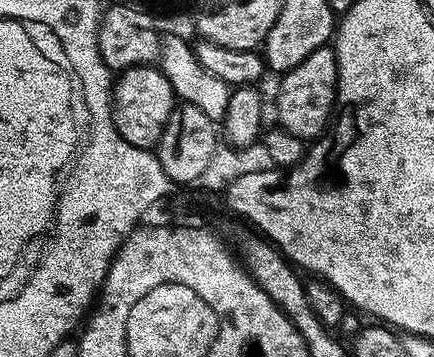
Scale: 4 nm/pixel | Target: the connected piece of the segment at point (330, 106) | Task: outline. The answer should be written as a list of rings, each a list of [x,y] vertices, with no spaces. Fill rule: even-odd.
[[[327,46],[308,54],[300,66],[293,68],[291,72],[281,77],[282,85],[278,88],[278,120],[283,129],[291,132],[296,139],[303,142],[314,142],[327,131],[332,120],[332,113],[336,108],[336,97],[338,94],[338,54],[333,47]]]

